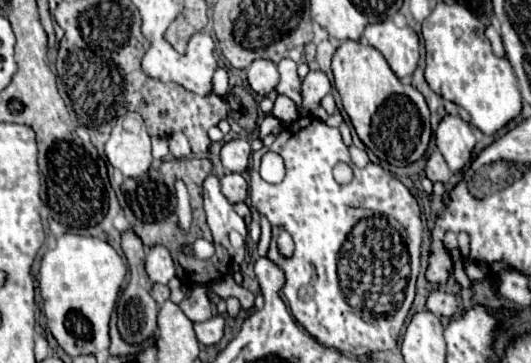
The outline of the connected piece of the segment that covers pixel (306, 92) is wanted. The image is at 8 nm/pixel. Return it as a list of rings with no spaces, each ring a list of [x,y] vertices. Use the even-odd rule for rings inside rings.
[[[311,69],[307,73],[307,77],[303,79],[303,87],[301,87],[301,117],[313,115],[315,109],[319,107],[321,99],[331,91],[331,83],[327,79],[327,75],[319,69]]]

